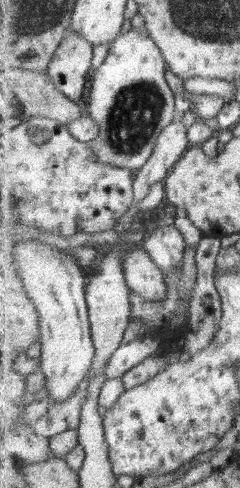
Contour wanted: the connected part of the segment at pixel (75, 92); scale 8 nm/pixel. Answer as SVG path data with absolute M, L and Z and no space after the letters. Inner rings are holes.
M69 32L49 65L49 76L71 100L79 102L85 94L93 64L93 45L82 34Z

